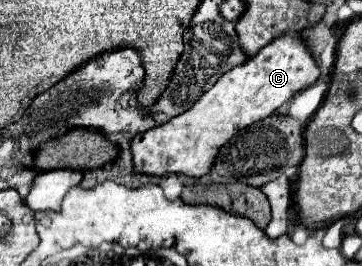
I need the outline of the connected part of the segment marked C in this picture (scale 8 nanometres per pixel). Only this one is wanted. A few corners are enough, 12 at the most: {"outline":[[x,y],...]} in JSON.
{"outline":[[281,35],[131,141],[141,175],[203,177],[243,127],[319,79]]}

